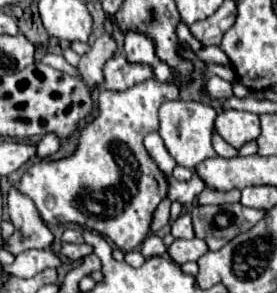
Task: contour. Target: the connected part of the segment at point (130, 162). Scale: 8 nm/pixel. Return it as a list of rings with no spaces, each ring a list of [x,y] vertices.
[[[154,79],[136,83],[126,91],[100,89],[100,115],[82,129],[76,153],[60,161],[34,163],[20,179],[18,189],[34,201],[40,217],[46,223],[76,223],[90,231],[106,235],[124,253],[136,249],[142,245],[150,231],[154,209],[168,193],[168,181],[158,165],[150,159],[148,151],[142,145],[142,139],[148,133],[158,131],[158,107],[170,99],[178,99],[178,87],[172,83],[156,83]]]

